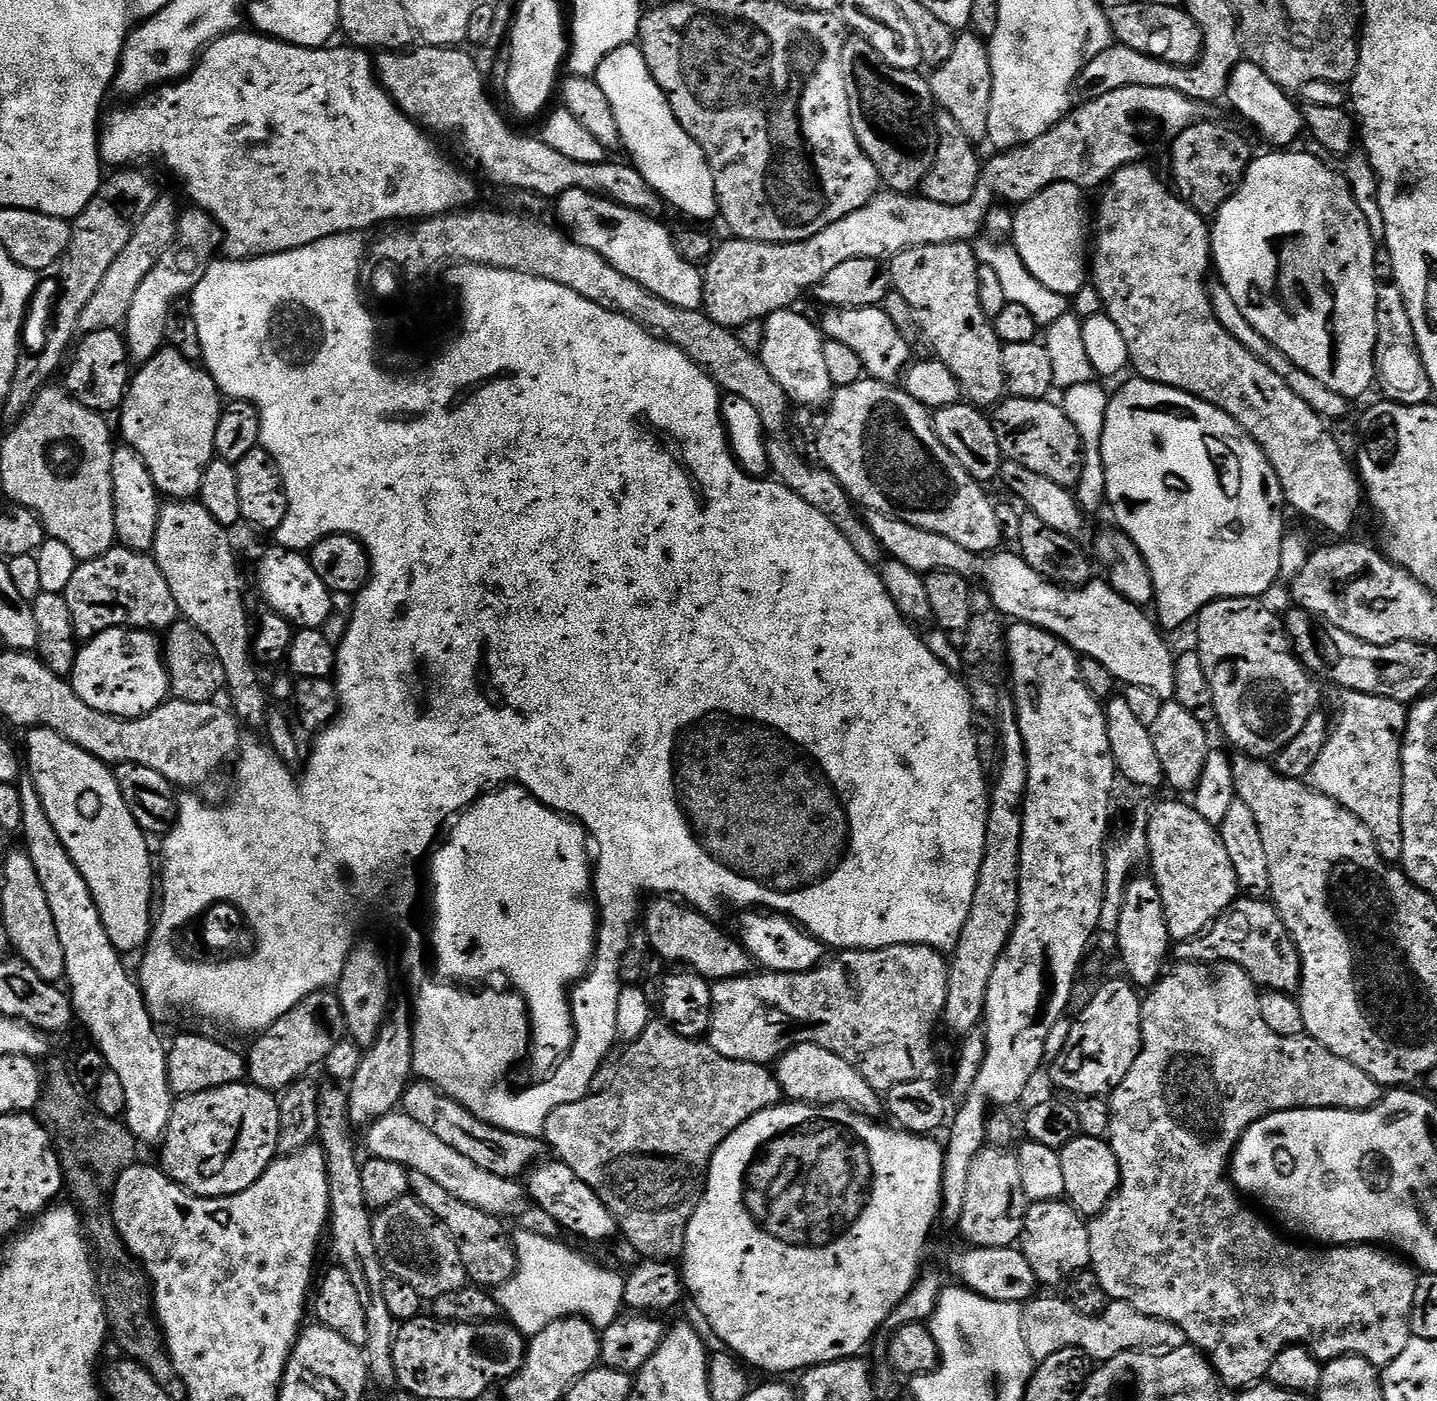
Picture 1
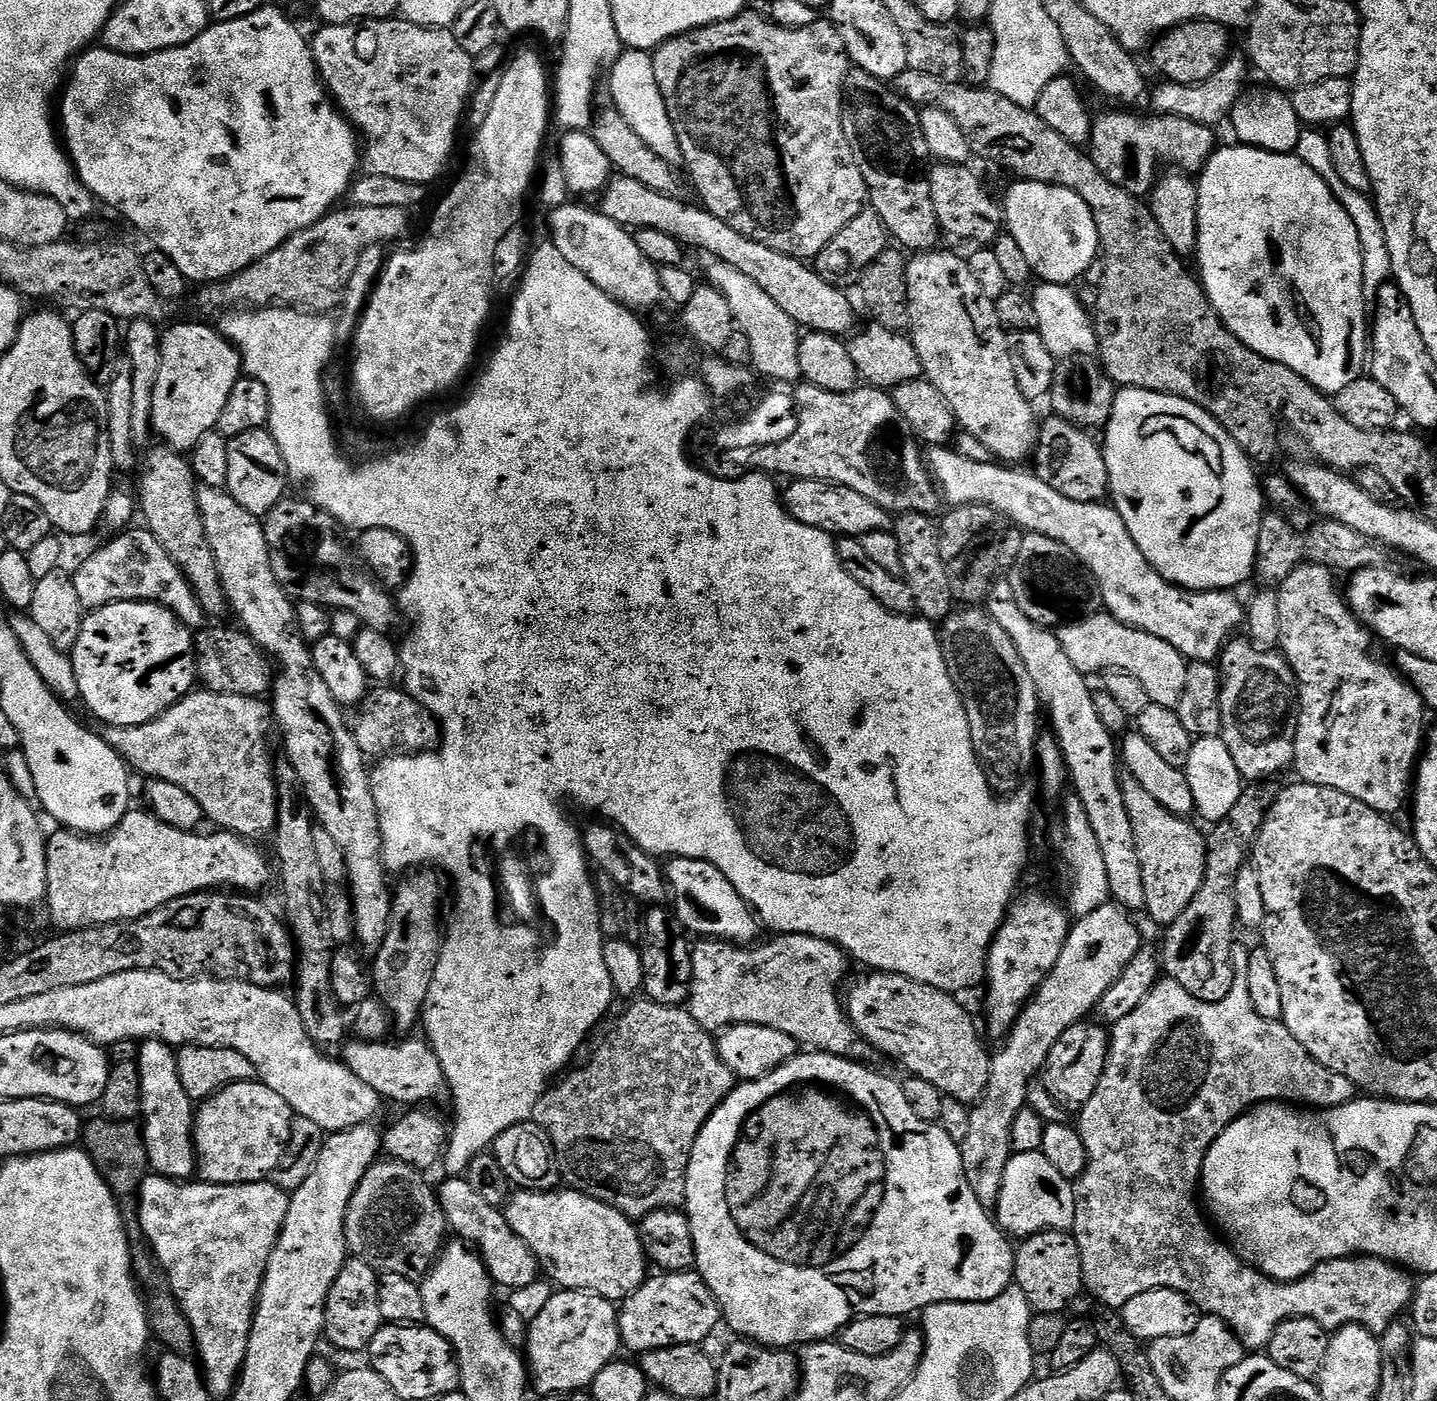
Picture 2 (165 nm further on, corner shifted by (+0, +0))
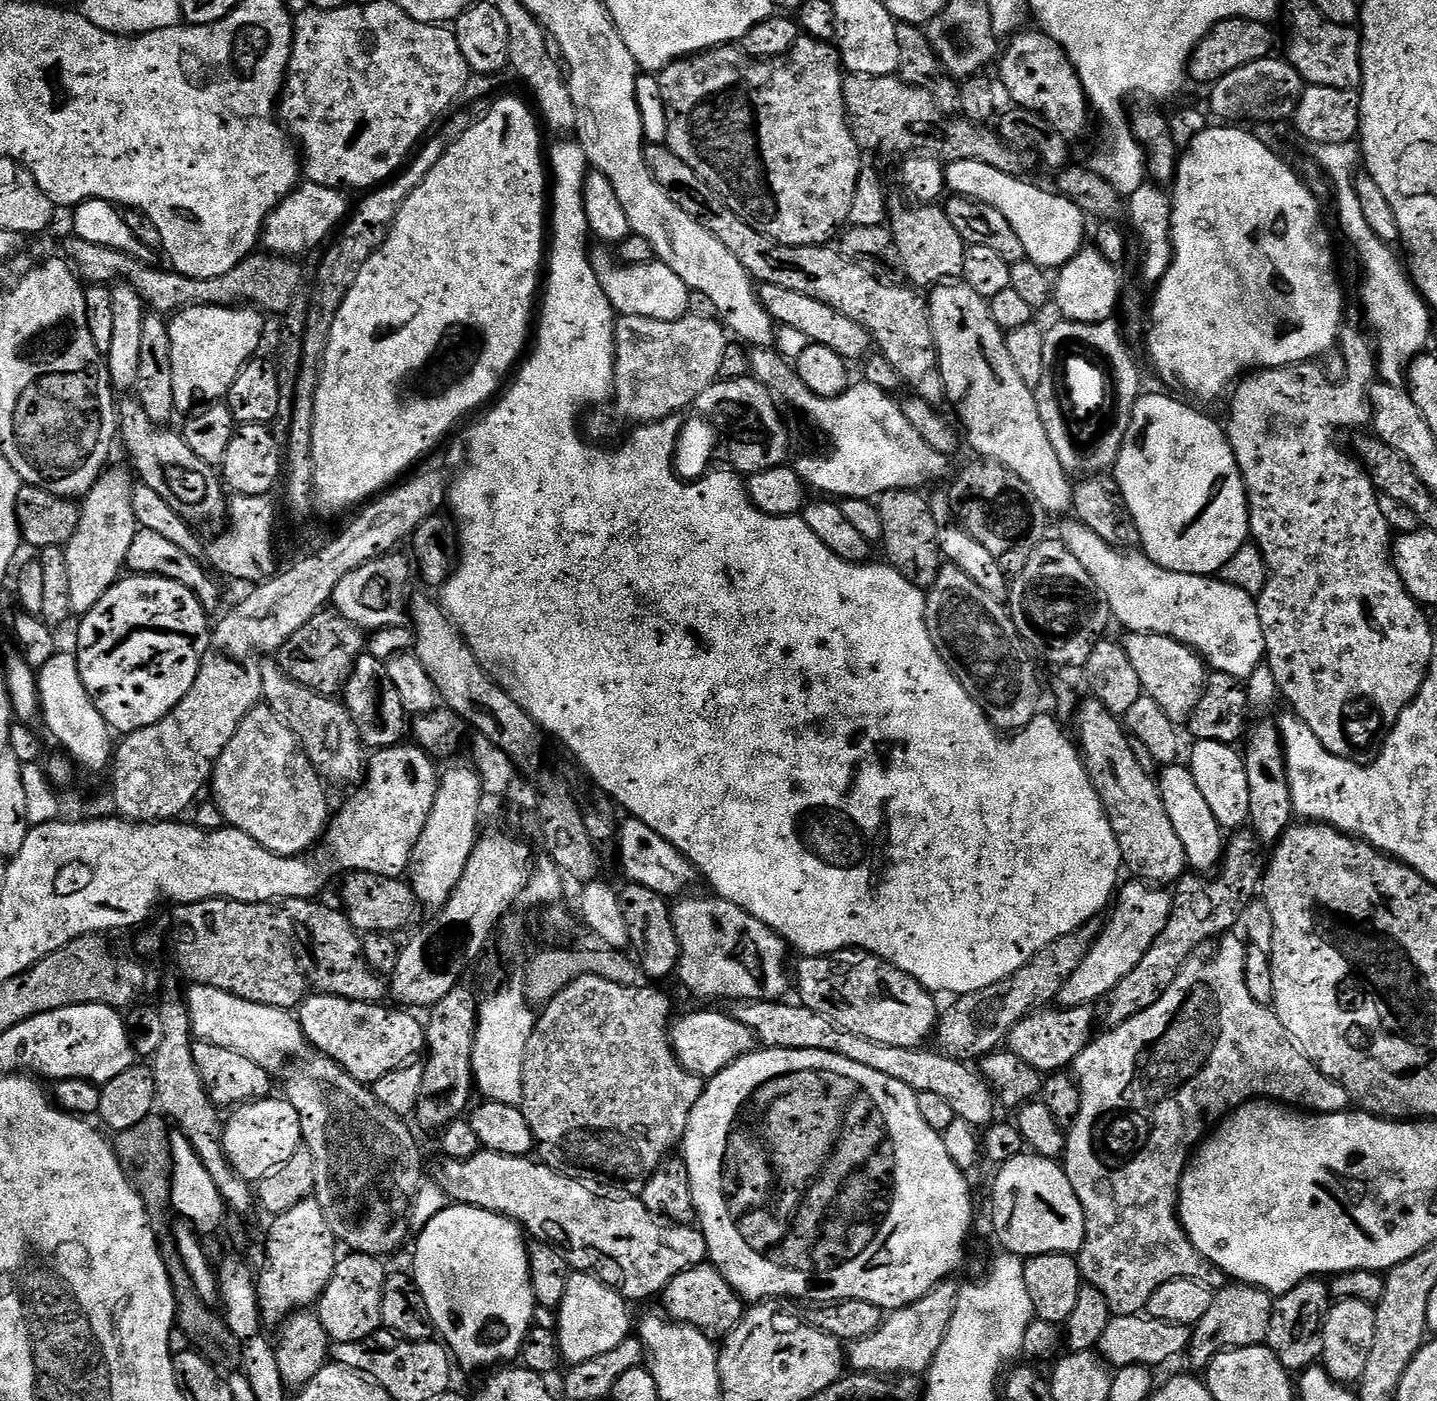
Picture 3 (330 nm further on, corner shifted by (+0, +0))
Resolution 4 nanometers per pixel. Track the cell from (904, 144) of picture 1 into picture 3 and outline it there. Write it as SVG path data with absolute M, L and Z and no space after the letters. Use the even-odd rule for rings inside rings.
M893 195L888 202L888 218L892 237L902 254L903 275L908 275L913 285L920 290L931 290L937 284L955 281L963 277L966 247L962 234L954 230L954 222L945 214L943 207L936 204L913 206L903 195Z

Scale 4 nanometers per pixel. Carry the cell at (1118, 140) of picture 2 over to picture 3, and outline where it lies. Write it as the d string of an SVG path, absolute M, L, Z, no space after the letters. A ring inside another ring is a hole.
M1020 30L1007 41L1008 49L1003 49L999 57L1000 80L1008 91L1011 103L1018 108L1034 110L1036 116L1048 120L1053 133L1075 142L1088 124L1090 105L1084 94L1084 87L1070 62L1068 55L1042 30L1024 32Z

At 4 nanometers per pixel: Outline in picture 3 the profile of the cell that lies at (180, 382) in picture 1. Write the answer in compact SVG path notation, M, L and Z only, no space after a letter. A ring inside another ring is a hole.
M194 306L182 308L168 320L170 334L170 370L174 373L174 406L177 413L188 414L206 405L223 401L228 395L234 378L257 355L260 343L264 340L265 313L251 306Z

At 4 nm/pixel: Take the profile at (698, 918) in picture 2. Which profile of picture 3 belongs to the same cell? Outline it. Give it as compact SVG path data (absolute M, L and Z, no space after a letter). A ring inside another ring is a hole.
M628 818L619 825L618 845L620 844L620 864L624 867L627 879L634 884L646 886L646 890L654 890L654 894L665 898L679 898L695 880L698 873L694 865L666 838L662 838L646 822L635 818Z

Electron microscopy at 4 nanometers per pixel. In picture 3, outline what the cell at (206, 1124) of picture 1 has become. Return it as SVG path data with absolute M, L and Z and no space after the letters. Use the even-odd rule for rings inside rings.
M269 1098L267 1100L253 1100L251 1104L241 1104L231 1113L232 1116L227 1117L224 1124L224 1153L230 1162L230 1166L243 1180L249 1182L259 1182L270 1173L281 1168L286 1162L290 1162L290 1158L294 1158L294 1154L302 1146L304 1135L302 1134L302 1126L298 1118L298 1110L294 1110L294 1106L287 1098Z

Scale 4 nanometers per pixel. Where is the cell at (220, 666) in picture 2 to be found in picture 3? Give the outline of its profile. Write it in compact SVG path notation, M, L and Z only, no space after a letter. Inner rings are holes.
M325 610L314 614L314 618L310 618L310 622L306 622L298 634L294 634L294 638L283 644L278 653L278 663L287 676L302 686L315 688L324 696L335 697L348 681L354 662L365 648L366 636L361 629L355 628L335 610Z

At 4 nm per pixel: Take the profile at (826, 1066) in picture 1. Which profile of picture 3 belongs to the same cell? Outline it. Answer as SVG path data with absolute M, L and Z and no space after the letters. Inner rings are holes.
M727 1011L692 1012L678 1020L670 1028L672 1050L684 1069L695 1076L714 1077L734 1062L741 1060L743 1056L757 1051L758 1041L755 1034L746 1026L742 1026L742 1022L738 1022Z

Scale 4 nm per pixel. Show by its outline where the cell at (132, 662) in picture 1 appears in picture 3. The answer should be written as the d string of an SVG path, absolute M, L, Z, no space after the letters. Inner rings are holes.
M125 575L123 578L117 580L116 583L112 584L110 590L106 590L106 594L102 594L98 606L94 606L88 612L83 613L81 620L84 621L81 622L80 629L76 632L76 648L74 647L78 670L82 674L82 682L94 702L94 706L102 714L102 718L113 733L120 732L119 734L127 734L142 730L146 726L154 726L154 722L158 722L170 709L178 706L178 702L187 694L190 686L194 686L194 678L198 674L200 663L208 649L210 616L209 613L205 612L203 606L200 605L195 594L190 590L186 590L186 586L182 586L177 580L162 578L161 576Z

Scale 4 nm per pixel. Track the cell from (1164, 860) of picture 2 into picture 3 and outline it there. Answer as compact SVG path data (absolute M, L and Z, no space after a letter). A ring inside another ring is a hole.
M1095 698L1087 699L1079 701L1074 716L1076 732L1080 735L1078 748L1088 777L1104 803L1104 813L1118 838L1123 867L1127 871L1129 868L1133 877L1153 886L1175 885L1189 871L1188 859L1186 850L1182 850L1182 841L1170 823L1170 814L1166 814L1157 777L1142 770L1134 758L1121 717L1106 710L1106 706Z

